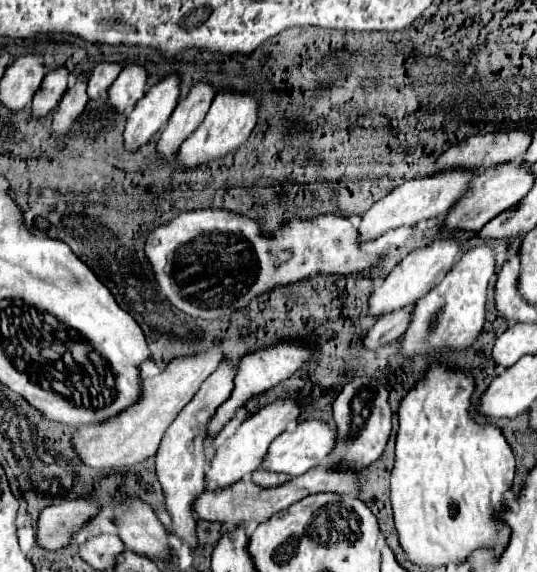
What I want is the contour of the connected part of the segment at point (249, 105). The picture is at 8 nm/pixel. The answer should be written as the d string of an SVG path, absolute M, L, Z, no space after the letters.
M218 93L200 127L182 143L178 163L184 169L196 169L196 165L204 165L208 161L214 161L216 157L224 157L224 153L234 153L254 129L256 115L258 103L252 97L242 93Z

